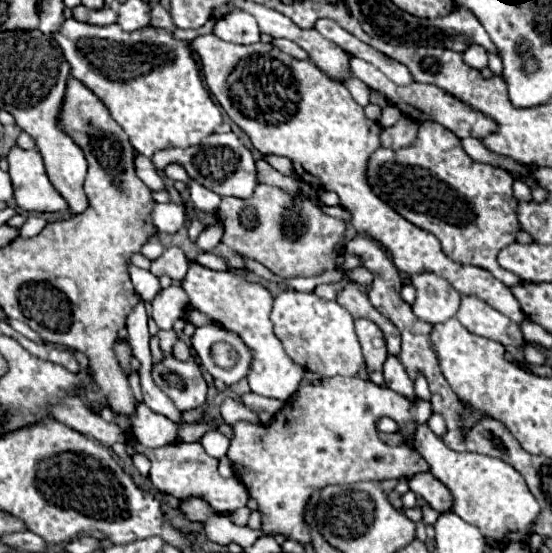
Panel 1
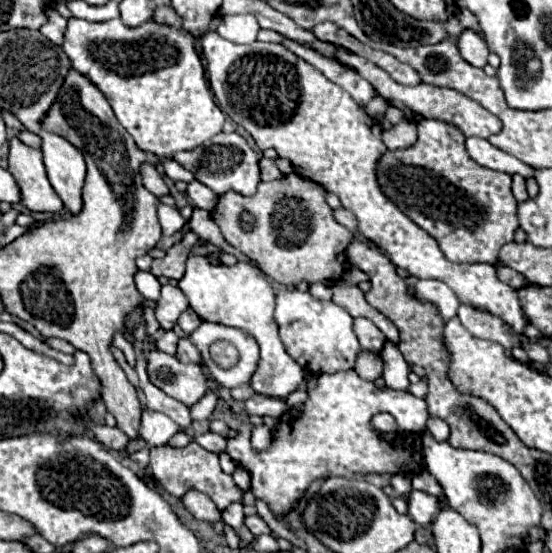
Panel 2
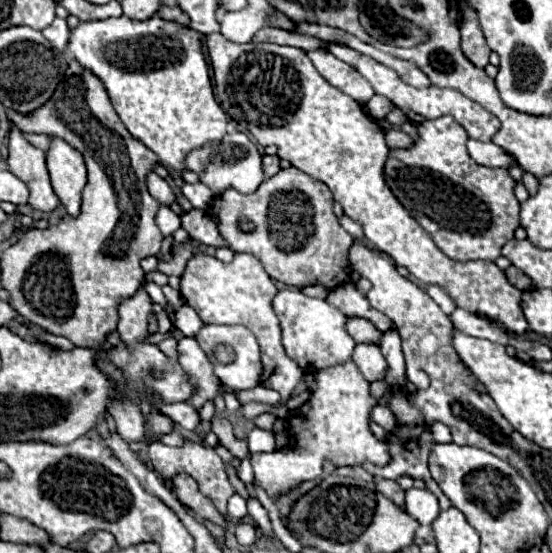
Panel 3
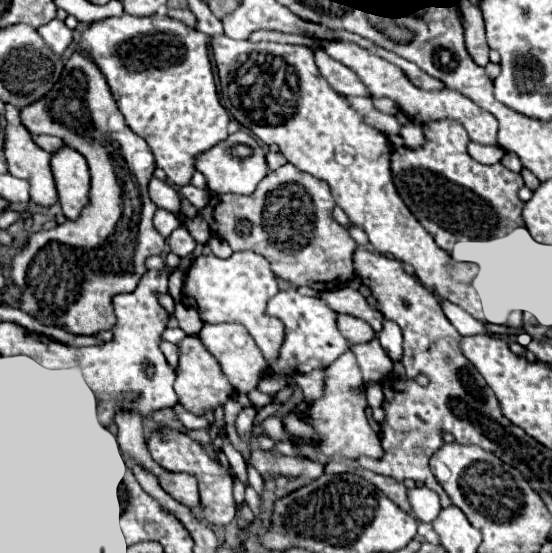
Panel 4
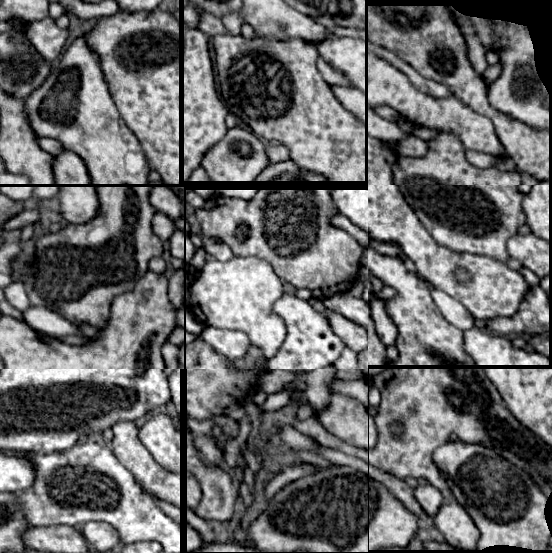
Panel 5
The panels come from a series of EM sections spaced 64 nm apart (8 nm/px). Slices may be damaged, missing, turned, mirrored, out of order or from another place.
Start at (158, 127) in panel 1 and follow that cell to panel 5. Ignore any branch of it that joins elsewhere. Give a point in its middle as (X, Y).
(159, 74)

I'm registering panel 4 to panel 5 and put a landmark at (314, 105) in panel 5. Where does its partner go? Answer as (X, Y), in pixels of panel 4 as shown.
(318, 108)

